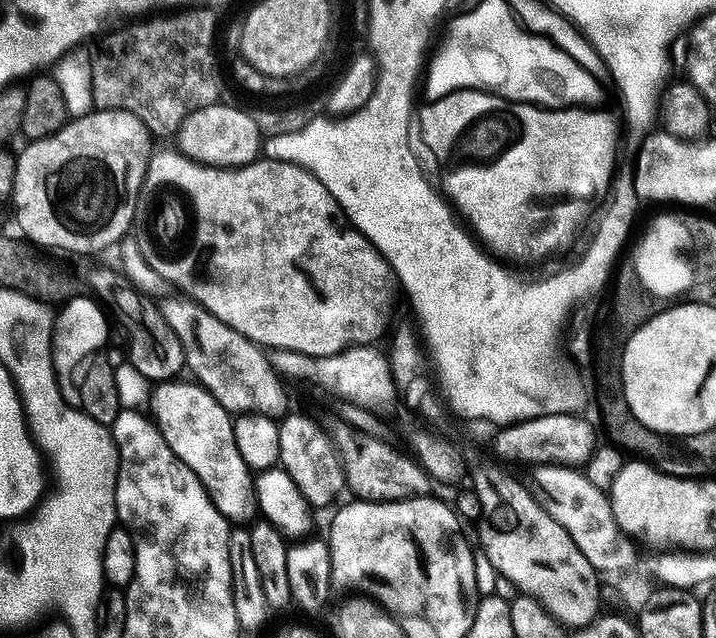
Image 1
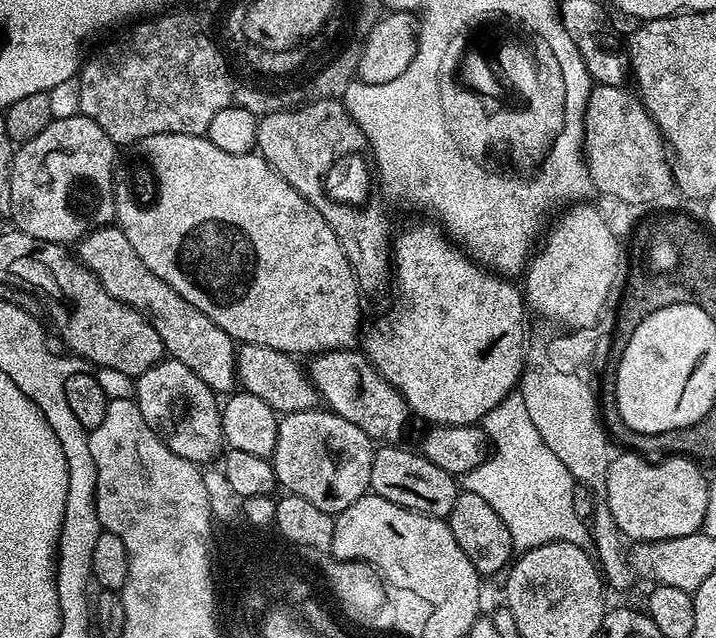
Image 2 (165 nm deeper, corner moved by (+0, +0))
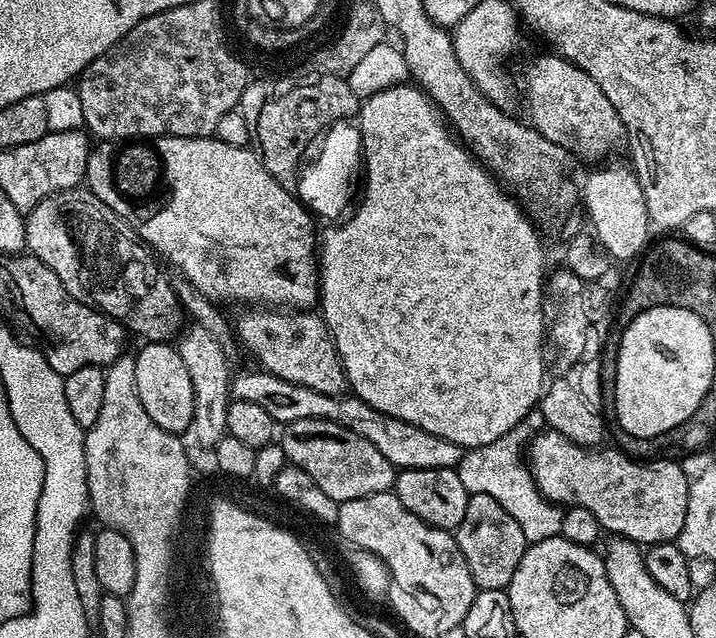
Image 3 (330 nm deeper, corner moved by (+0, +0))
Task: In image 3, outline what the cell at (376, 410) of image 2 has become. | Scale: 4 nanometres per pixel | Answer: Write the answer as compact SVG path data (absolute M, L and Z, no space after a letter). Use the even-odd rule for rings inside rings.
M252 306L241 312L244 313L234 320L234 335L241 349L245 353L249 352L260 363L257 365L263 371L291 384L316 390L318 394L342 396L349 391L348 379L344 368L340 365L340 355L332 340L330 330L324 324L323 315L312 310L273 310L268 306Z

